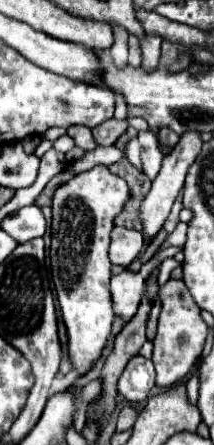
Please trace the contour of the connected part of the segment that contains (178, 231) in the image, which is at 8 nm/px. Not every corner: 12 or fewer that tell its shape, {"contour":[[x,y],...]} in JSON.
{"contour":[[180,222],[158,251],[184,246],[188,225]]}

